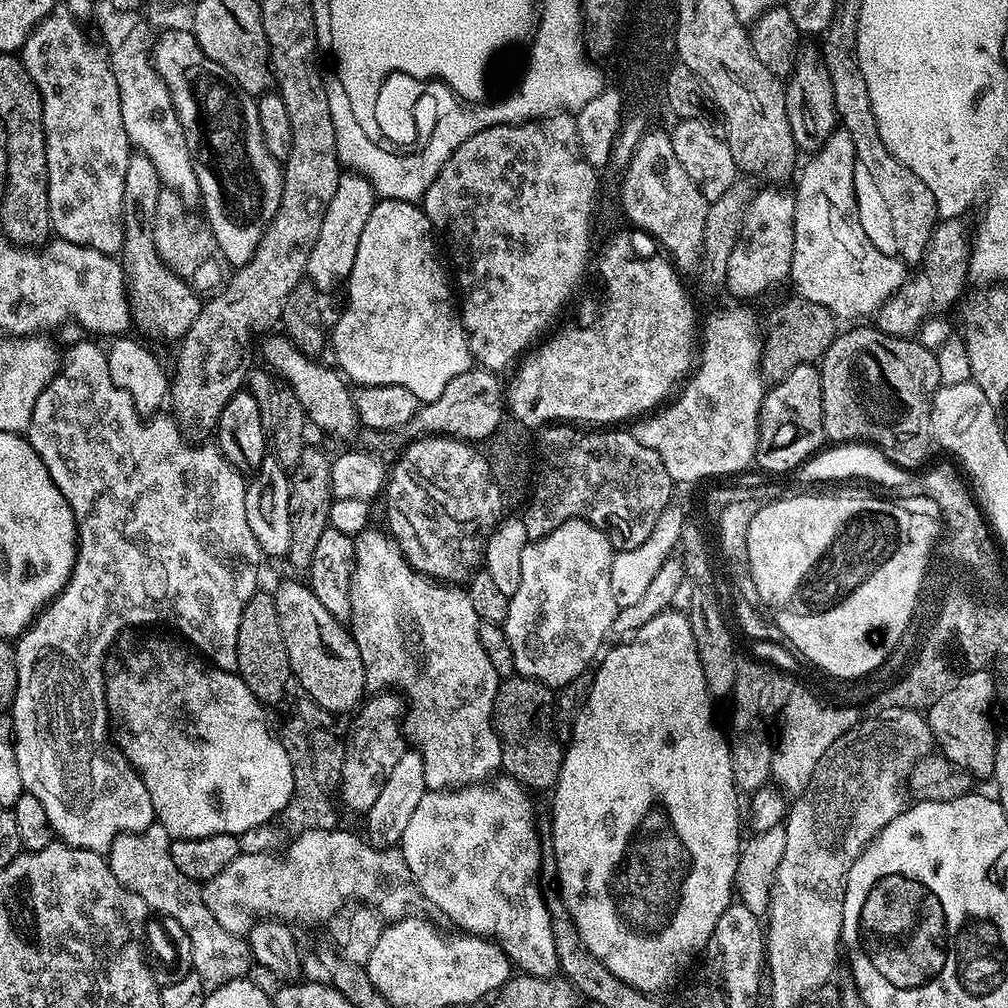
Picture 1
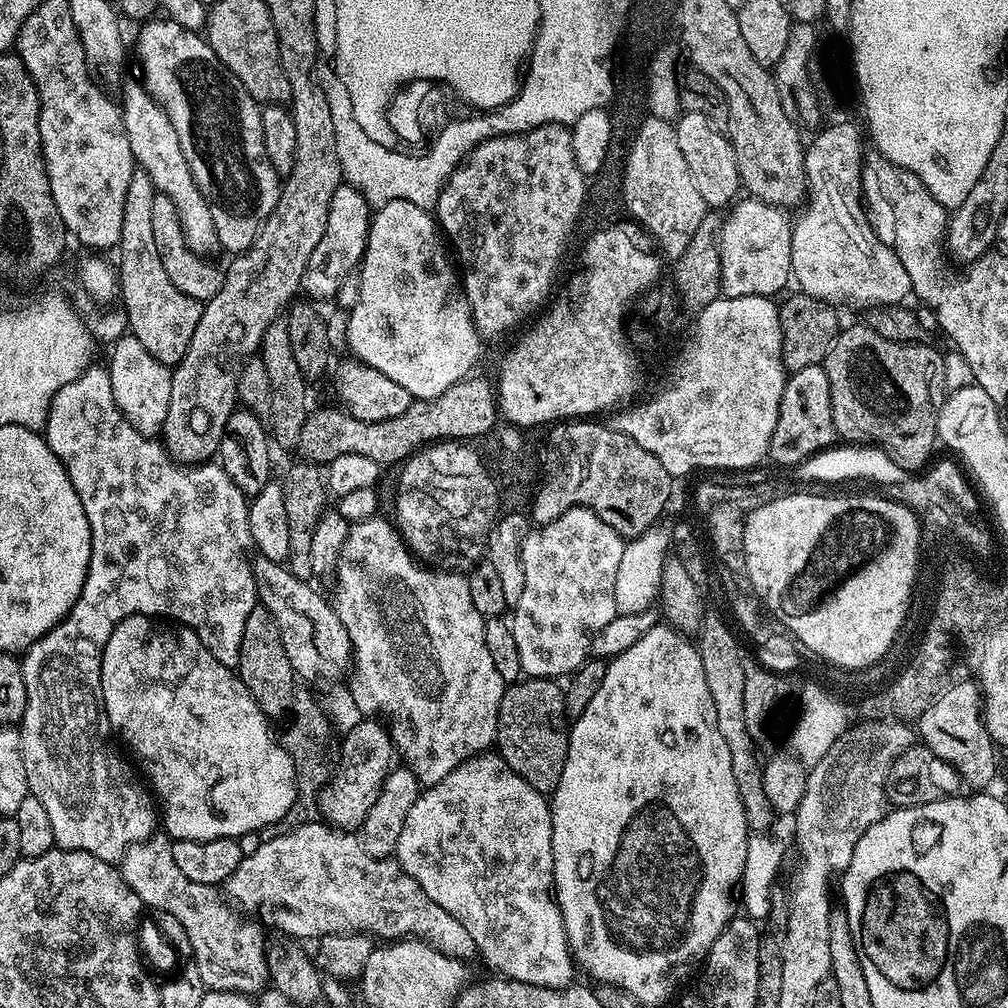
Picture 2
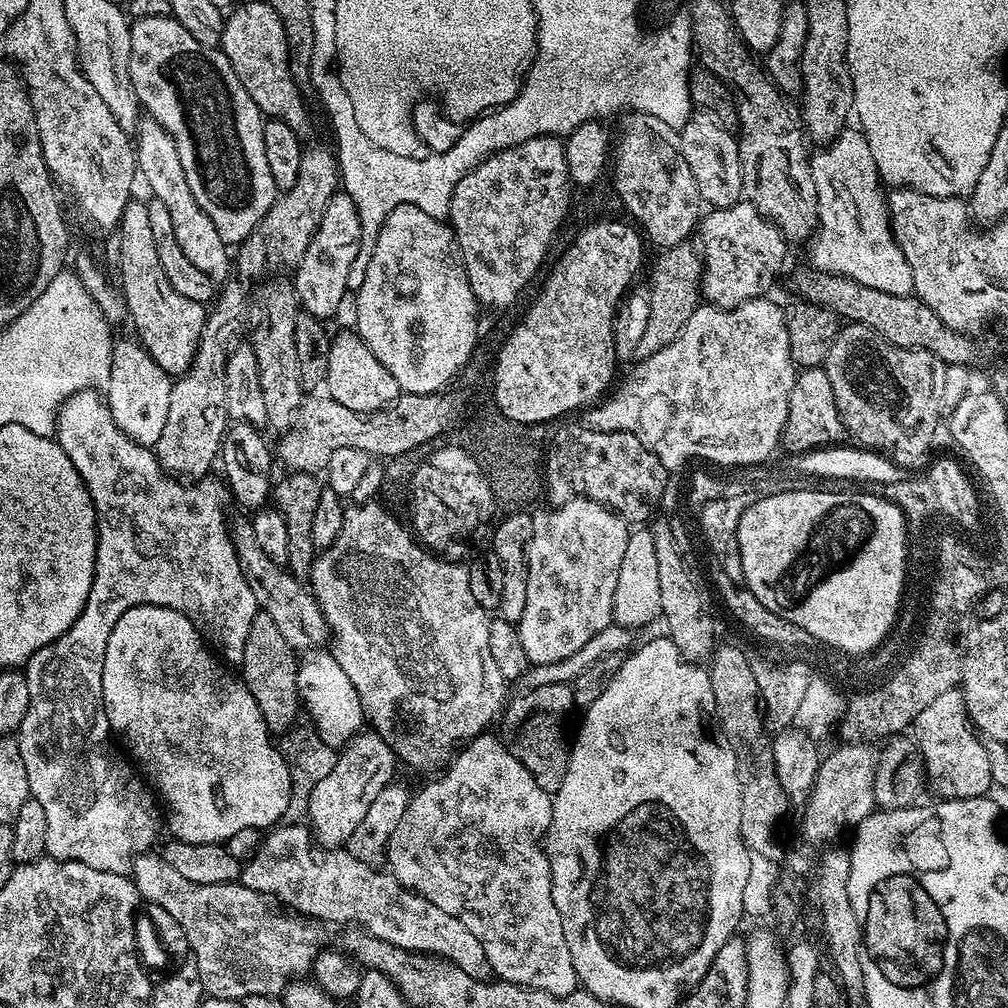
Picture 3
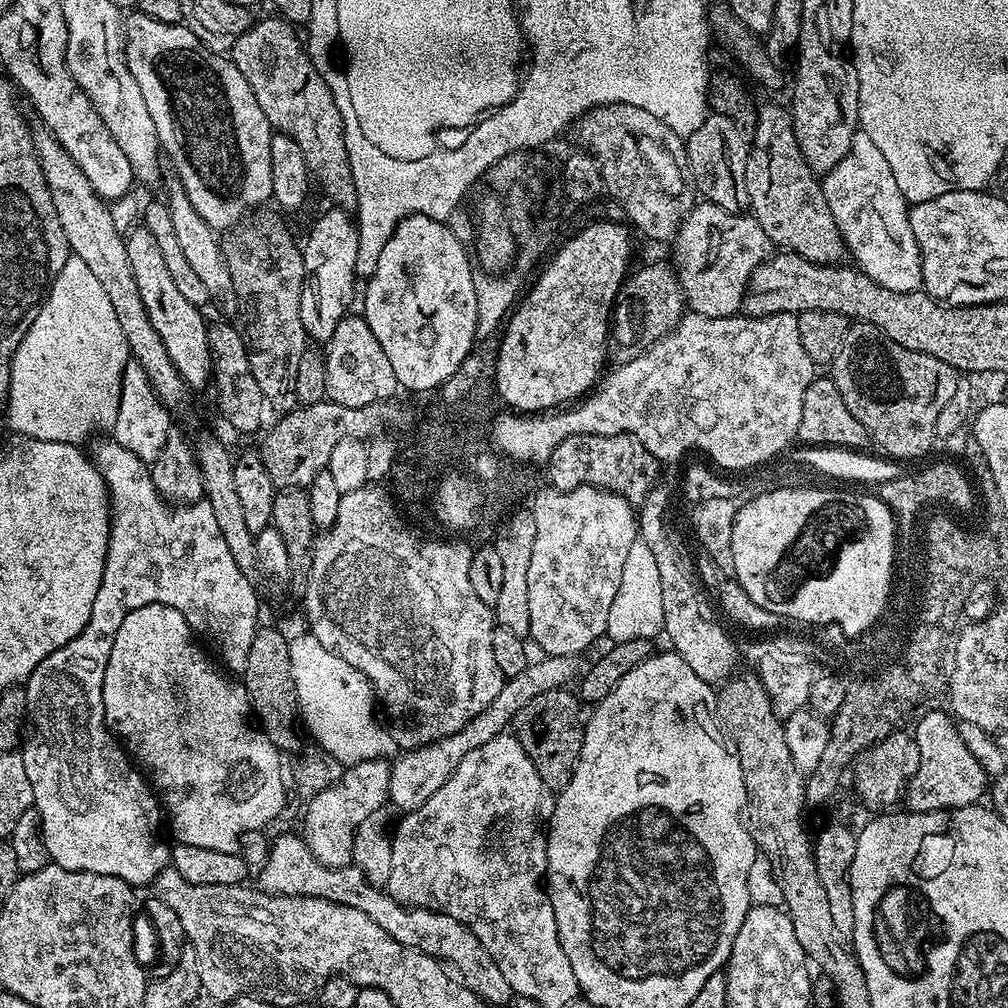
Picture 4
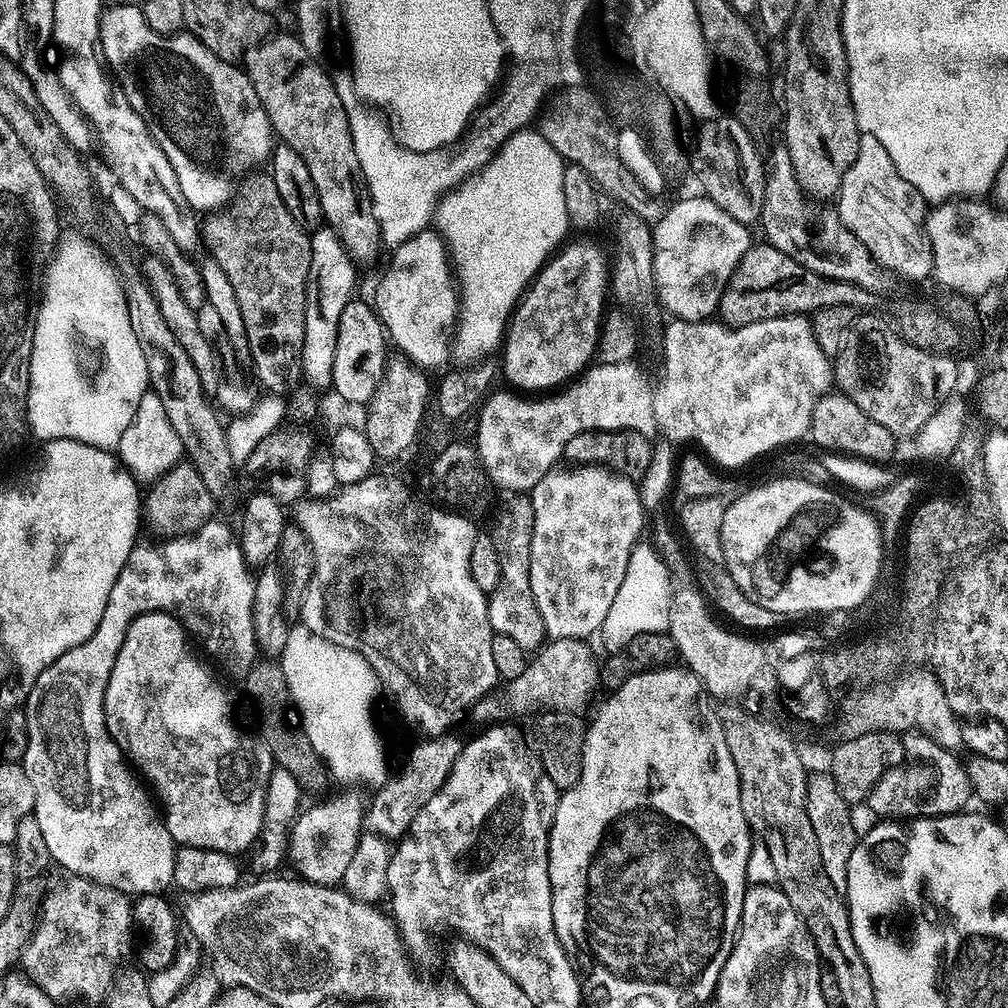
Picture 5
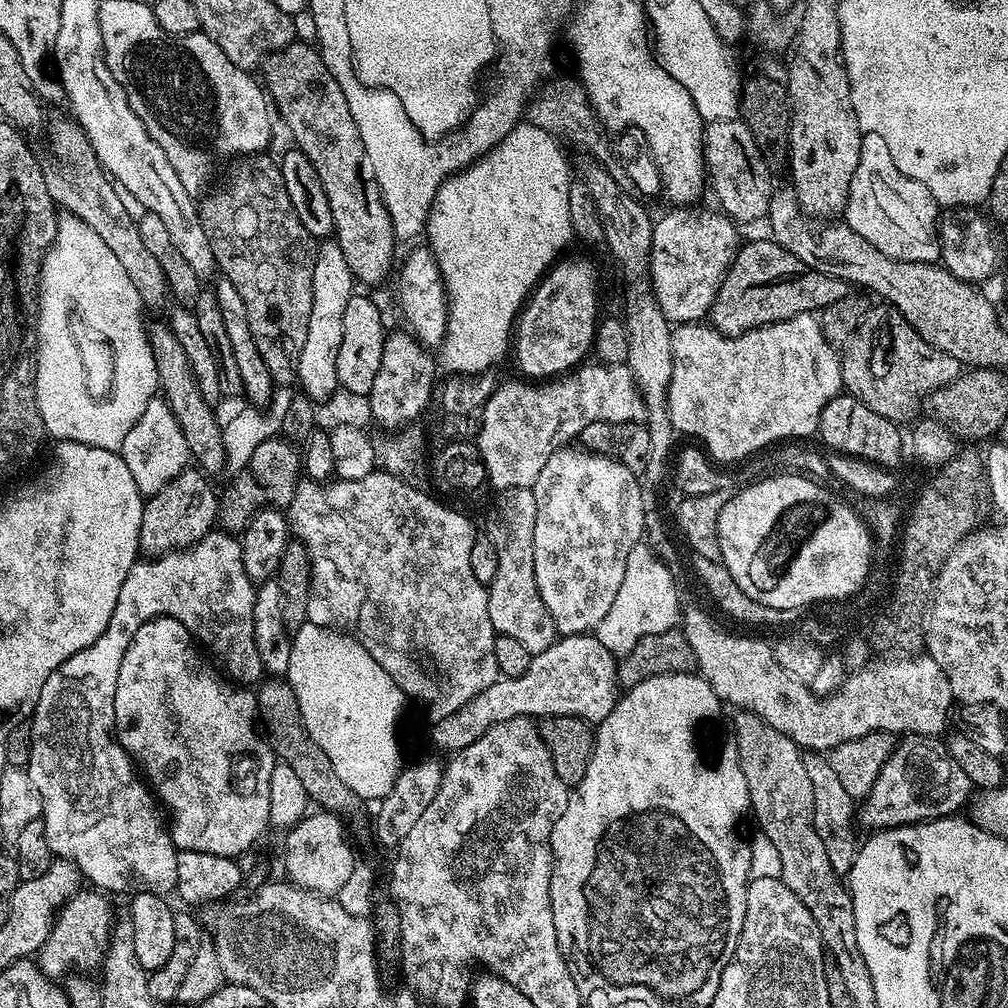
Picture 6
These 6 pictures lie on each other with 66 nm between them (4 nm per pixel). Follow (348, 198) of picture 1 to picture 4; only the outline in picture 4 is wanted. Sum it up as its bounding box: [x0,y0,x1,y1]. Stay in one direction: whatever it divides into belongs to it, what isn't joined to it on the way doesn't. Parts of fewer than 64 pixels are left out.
[300,206,360,341]

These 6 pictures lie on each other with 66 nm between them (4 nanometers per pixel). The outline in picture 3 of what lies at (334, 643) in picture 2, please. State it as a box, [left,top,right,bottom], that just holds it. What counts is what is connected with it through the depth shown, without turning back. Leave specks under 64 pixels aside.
[230,515,330,650]

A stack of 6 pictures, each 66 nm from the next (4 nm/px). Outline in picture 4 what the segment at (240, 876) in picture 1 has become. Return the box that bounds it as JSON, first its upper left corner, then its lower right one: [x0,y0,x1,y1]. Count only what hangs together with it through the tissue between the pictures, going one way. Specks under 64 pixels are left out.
[258,835,513,1005]

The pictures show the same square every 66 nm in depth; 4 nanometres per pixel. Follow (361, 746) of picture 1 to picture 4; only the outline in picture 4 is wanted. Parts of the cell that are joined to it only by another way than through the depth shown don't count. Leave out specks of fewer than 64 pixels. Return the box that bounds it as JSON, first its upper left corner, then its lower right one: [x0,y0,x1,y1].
[302,759,390,868]

